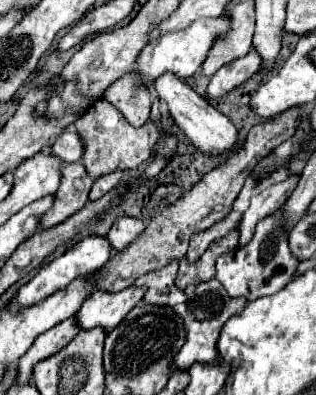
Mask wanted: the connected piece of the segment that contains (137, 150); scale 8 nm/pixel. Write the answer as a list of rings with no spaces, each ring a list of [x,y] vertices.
[[[105,99],[97,101],[89,111],[85,111],[85,115],[81,115],[81,119],[77,119],[75,129],[81,135],[83,145],[85,145],[85,153],[83,153],[81,161],[91,179],[97,179],[99,175],[105,175],[105,173],[111,173],[117,169],[121,169],[121,171],[137,169],[151,157],[153,143],[161,135],[161,123],[155,125],[155,123],[147,121],[143,127],[135,129],[127,123],[127,119],[121,115],[121,111],[117,107],[113,107],[111,103],[107,103]]]

